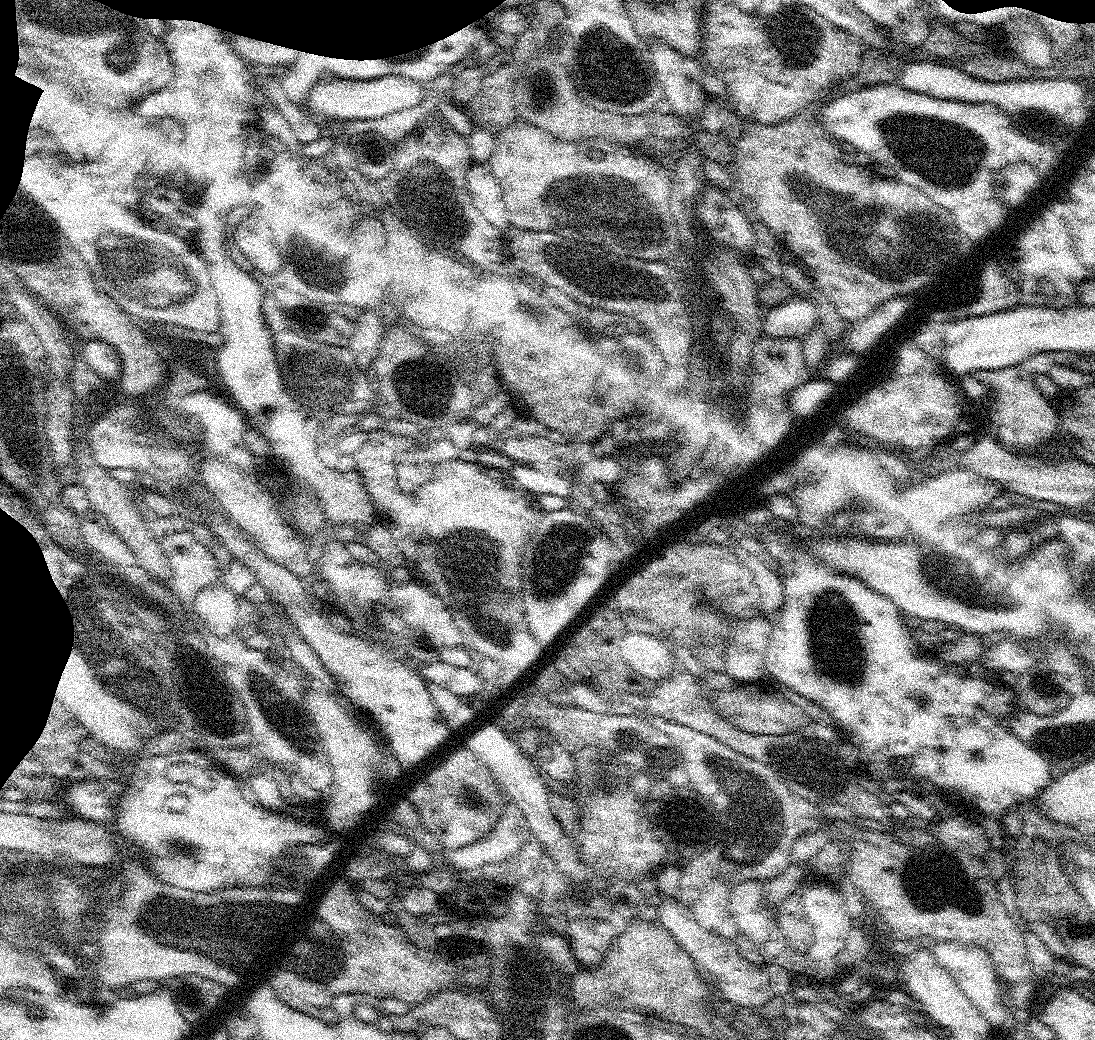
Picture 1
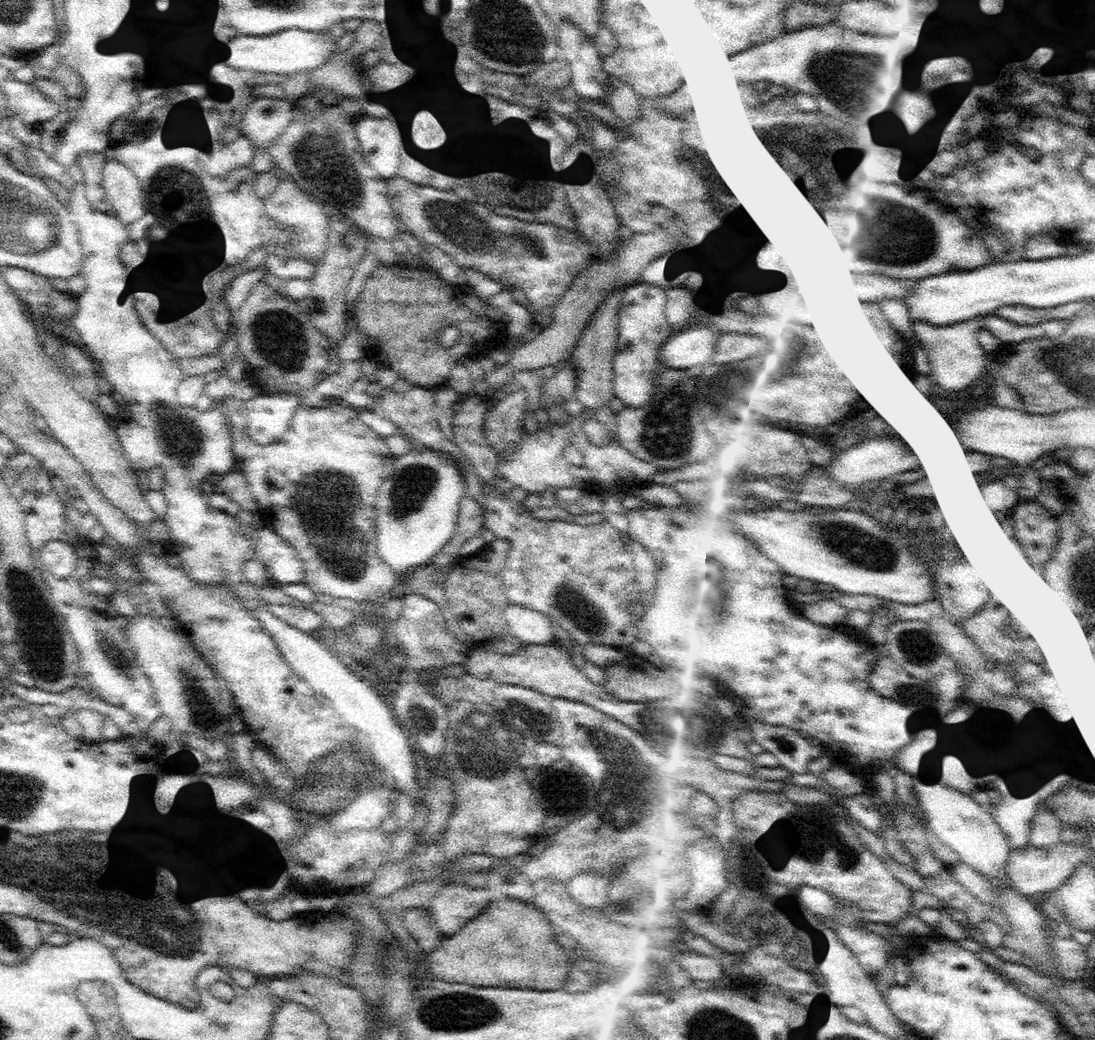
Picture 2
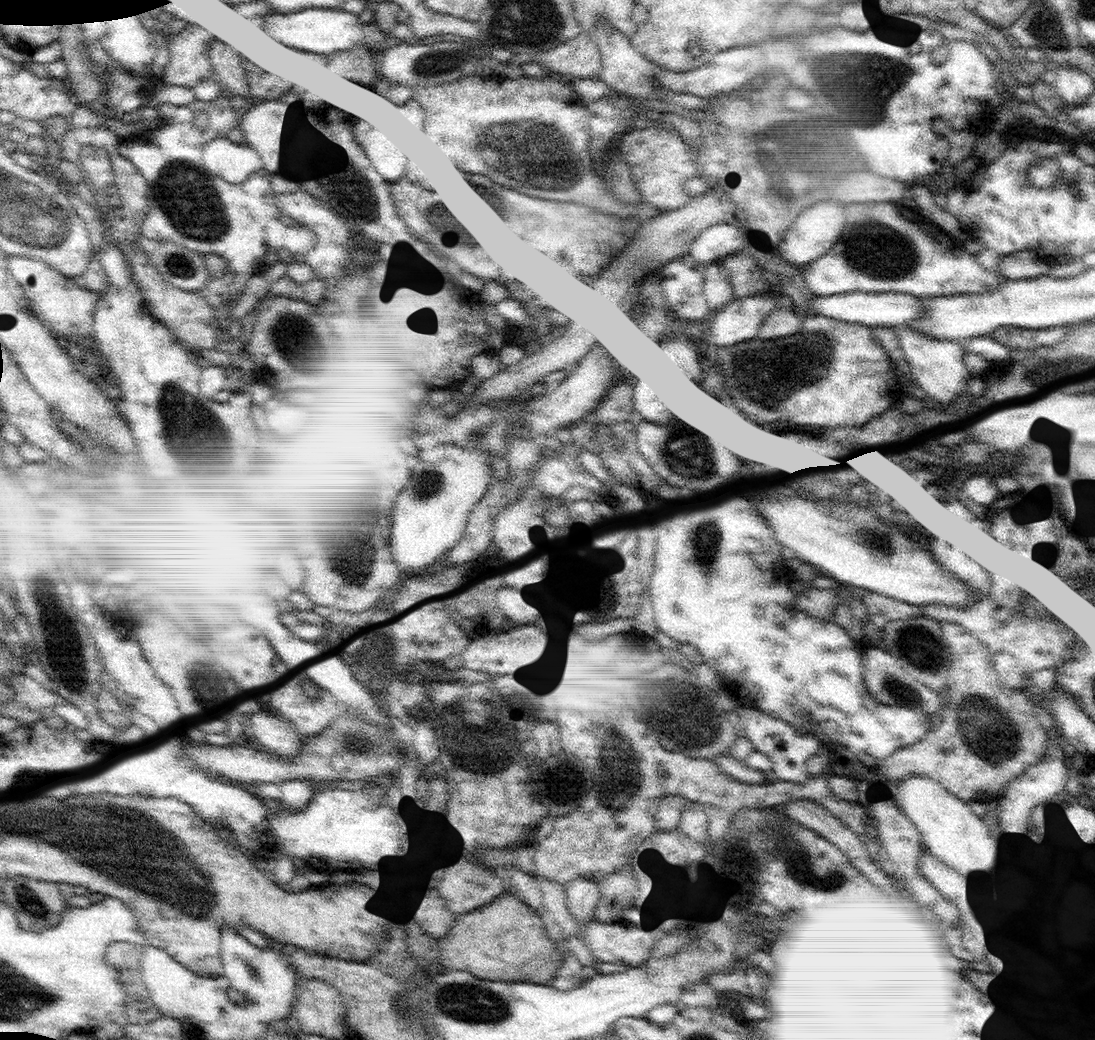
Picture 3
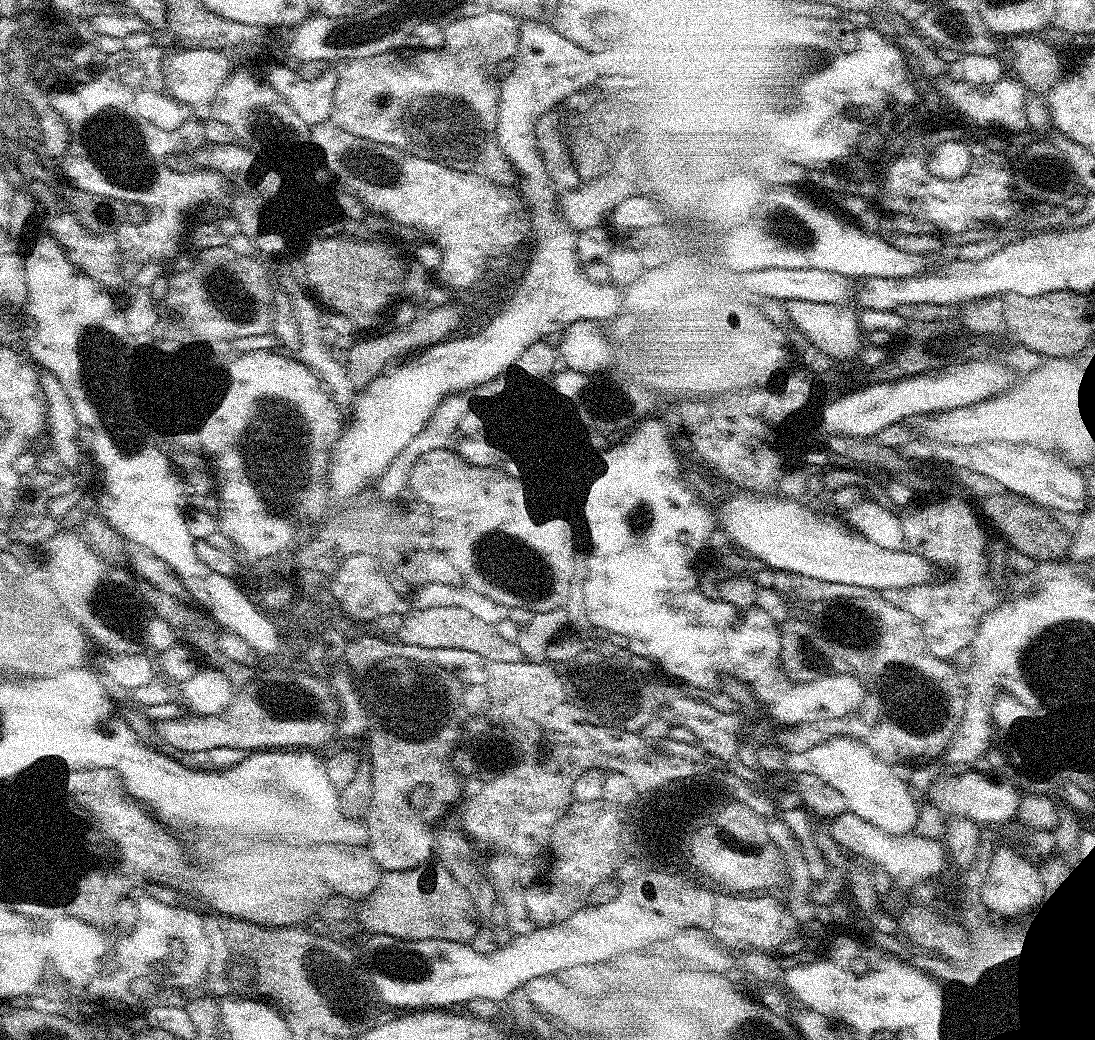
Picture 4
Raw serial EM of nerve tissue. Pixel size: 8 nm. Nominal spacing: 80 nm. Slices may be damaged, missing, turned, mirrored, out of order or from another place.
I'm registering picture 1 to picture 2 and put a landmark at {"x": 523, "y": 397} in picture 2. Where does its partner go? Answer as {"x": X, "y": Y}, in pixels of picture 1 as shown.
{"x": 683, "y": 456}

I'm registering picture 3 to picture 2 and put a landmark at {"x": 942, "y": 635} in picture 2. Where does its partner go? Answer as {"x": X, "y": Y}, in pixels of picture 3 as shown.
{"x": 946, "y": 634}

